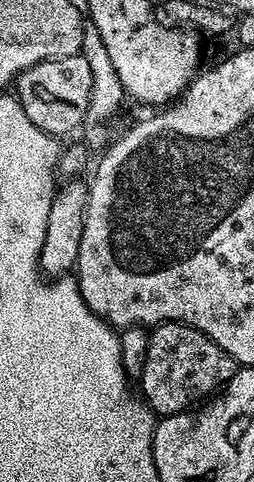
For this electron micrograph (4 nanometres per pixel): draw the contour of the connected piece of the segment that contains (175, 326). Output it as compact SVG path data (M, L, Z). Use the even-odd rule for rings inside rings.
M165 321L163 325L155 326L148 334L146 367L143 375L138 379L138 389L140 385L139 392L153 414L169 417L175 413L185 412L197 403L211 398L236 374L237 368L236 360L226 351L222 351L222 347L218 347L218 343L214 343L214 339L202 335L202 331L189 325L180 325L177 321Z

